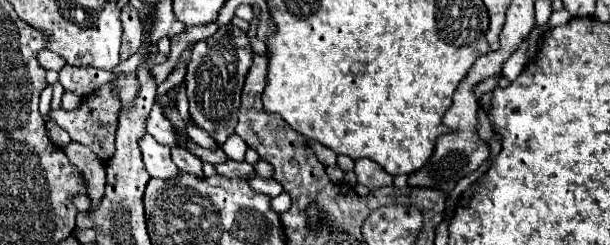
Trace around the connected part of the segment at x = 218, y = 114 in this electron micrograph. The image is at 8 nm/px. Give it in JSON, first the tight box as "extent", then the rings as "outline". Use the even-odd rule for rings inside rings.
{"extent":[186,24,254,146],"outline":[[[226,24],[218,28],[214,36],[208,40],[196,42],[192,48],[192,60],[188,64],[186,86],[188,86],[188,102],[190,116],[198,128],[204,128],[212,134],[212,138],[222,146],[238,124],[238,108],[240,108],[240,92],[246,80],[246,74],[252,66],[254,52],[250,40],[244,30],[234,24]]]}

